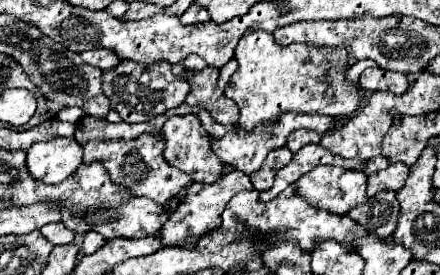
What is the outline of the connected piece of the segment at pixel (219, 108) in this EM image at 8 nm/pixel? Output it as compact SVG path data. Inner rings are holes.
M211 67L191 75L191 93L187 95L187 105L197 105L209 111L211 117L221 125L237 125L239 107L235 107L235 103L231 103L231 99L227 99L223 91L219 91L217 77L219 69Z

